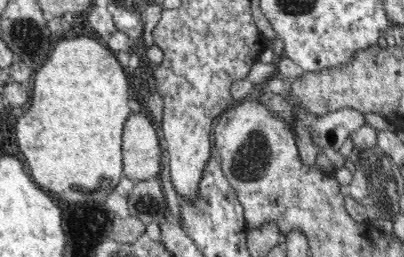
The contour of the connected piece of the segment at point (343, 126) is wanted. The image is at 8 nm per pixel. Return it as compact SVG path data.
M341 109L314 118L309 128L312 145L340 151L351 133L366 125L365 116L354 109Z

